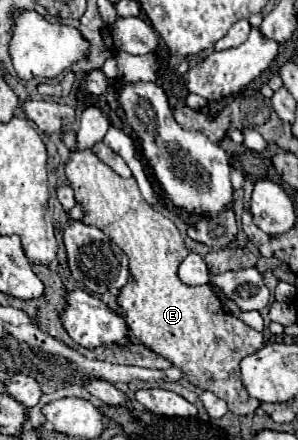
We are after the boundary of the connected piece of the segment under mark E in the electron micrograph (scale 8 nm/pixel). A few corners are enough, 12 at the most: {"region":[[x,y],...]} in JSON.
{"region":[[91,149],[65,175],[129,257],[117,305],[187,383],[253,413],[239,363],[263,335],[177,277],[175,223]]}

